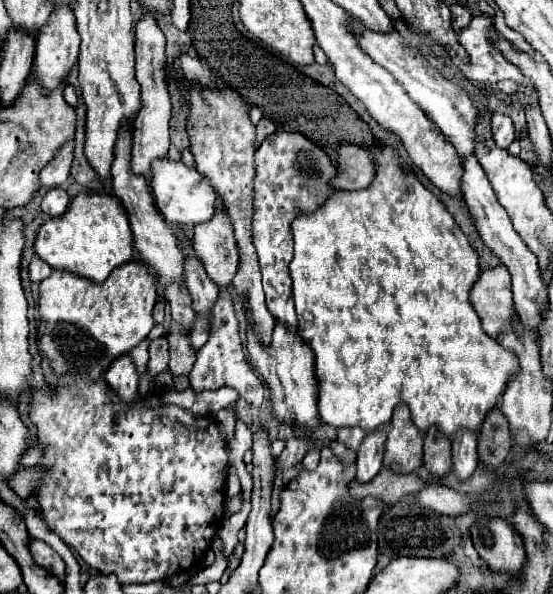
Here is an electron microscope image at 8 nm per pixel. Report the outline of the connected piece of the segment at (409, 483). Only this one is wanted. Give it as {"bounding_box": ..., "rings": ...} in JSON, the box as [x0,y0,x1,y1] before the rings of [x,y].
{"bounding_box":[349,467,424,505],"rings":[[[383,467],[369,483],[351,482],[349,484],[349,494],[351,494],[352,498],[357,498],[357,500],[373,496],[390,505],[408,494],[417,493],[423,485],[424,483],[417,479],[415,474],[395,474],[389,468]]]}

